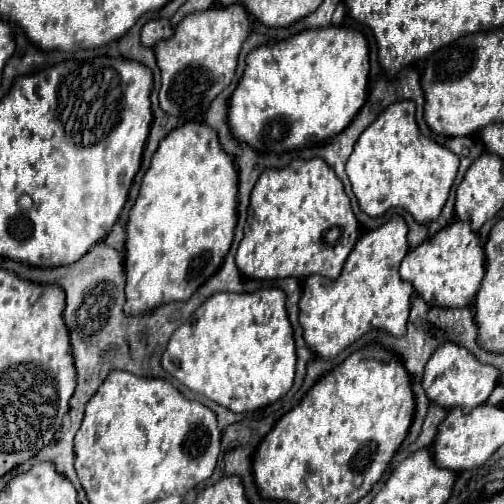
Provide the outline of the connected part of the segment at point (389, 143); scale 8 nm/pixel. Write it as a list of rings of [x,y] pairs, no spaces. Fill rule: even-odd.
[[[403,100],[397,104],[391,104],[361,136],[355,144],[355,150],[351,152],[351,158],[347,160],[347,176],[351,180],[353,192],[359,200],[359,208],[369,216],[381,216],[389,208],[405,208],[415,222],[429,224],[439,218],[441,208],[445,206],[445,200],[449,196],[451,184],[455,180],[459,168],[459,158],[445,146],[439,146],[437,142],[425,138],[415,122],[415,104],[411,100]]]

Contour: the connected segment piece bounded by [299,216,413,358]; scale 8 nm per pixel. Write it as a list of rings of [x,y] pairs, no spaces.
[[[393,216],[383,226],[369,230],[359,238],[335,282],[327,282],[323,276],[309,276],[305,280],[303,296],[299,300],[299,322],[303,326],[305,342],[317,356],[337,356],[371,328],[387,330],[393,336],[405,334],[413,286],[411,282],[401,280],[399,264],[409,250],[407,232],[405,220]]]

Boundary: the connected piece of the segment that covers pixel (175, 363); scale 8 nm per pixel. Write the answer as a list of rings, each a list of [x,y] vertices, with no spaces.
[[[279,288],[251,294],[219,292],[207,298],[191,318],[175,330],[163,352],[163,368],[189,390],[229,408],[249,412],[273,404],[293,386],[295,340],[287,316],[287,296]]]

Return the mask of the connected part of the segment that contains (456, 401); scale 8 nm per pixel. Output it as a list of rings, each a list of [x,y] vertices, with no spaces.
[[[447,342],[433,352],[431,360],[425,366],[425,378],[423,378],[423,390],[429,396],[429,400],[447,410],[455,406],[471,408],[485,404],[497,384],[499,384],[499,370],[495,370],[495,366],[481,364],[467,348],[455,342]]]

